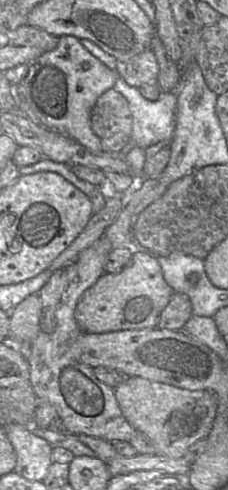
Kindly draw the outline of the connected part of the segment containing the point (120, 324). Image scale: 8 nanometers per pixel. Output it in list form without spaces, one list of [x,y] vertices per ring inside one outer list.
[[[145,252],[133,254],[130,263],[117,273],[104,273],[80,298],[75,309],[75,320],[84,332],[107,333],[121,330],[157,327],[160,314],[174,294],[166,283],[158,260]]]

